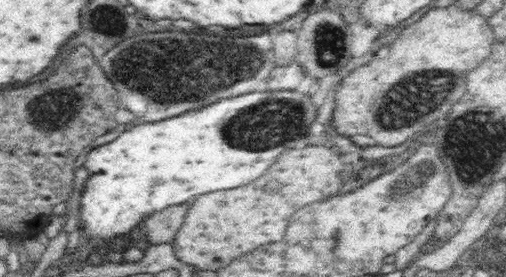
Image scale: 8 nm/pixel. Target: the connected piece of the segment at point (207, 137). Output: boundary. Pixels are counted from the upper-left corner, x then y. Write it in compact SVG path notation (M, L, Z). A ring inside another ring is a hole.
M254 90L248 93L236 97L227 97L218 99L214 103L209 103L206 107L198 107L198 109L190 109L178 117L170 117L166 121L158 121L158 123L144 123L144 125L138 125L138 127L132 127L130 131L122 133L116 141L104 145L104 147L98 147L94 151L87 155L86 169L91 173L86 181L86 193L82 195L83 211L79 212L81 215L80 221L82 221L82 228L86 231L88 237L87 240L94 243L94 245L102 244L106 240L112 240L114 236L129 235L130 232L138 225L141 225L144 221L144 217L148 217L148 213L152 211L160 211L164 207L170 207L170 205L178 205L178 203L184 203L192 197L198 197L198 195L204 195L204 193L210 193L210 191L218 191L218 189L234 189L234 187L242 187L250 181L256 181L258 177L264 175L264 171L268 171L282 153L286 153L288 149L296 149L296 147L302 147L302 145L308 145L306 137L314 125L314 121L318 119L318 104L314 102L314 90L307 93L302 93L298 90ZM228 125L240 125L232 131L232 137L228 135Z

